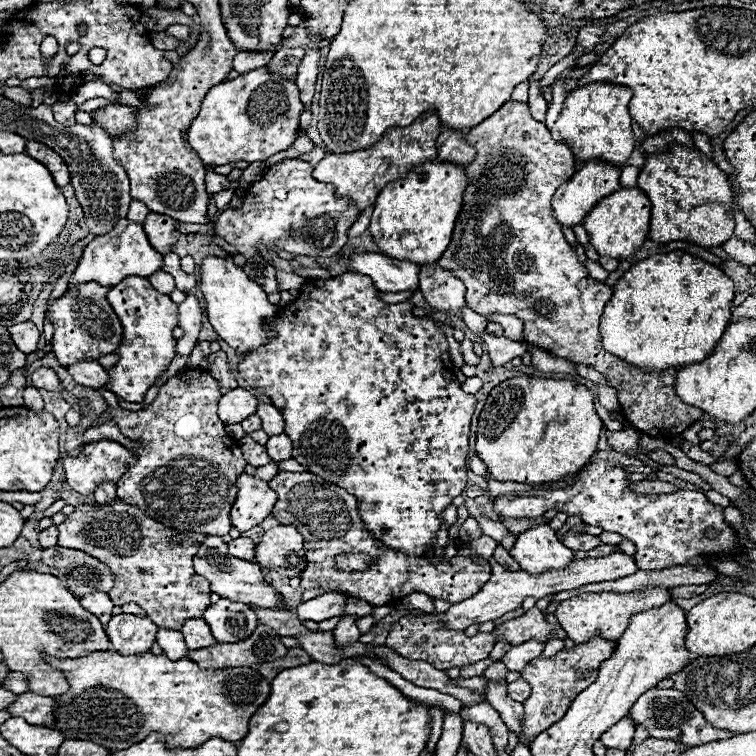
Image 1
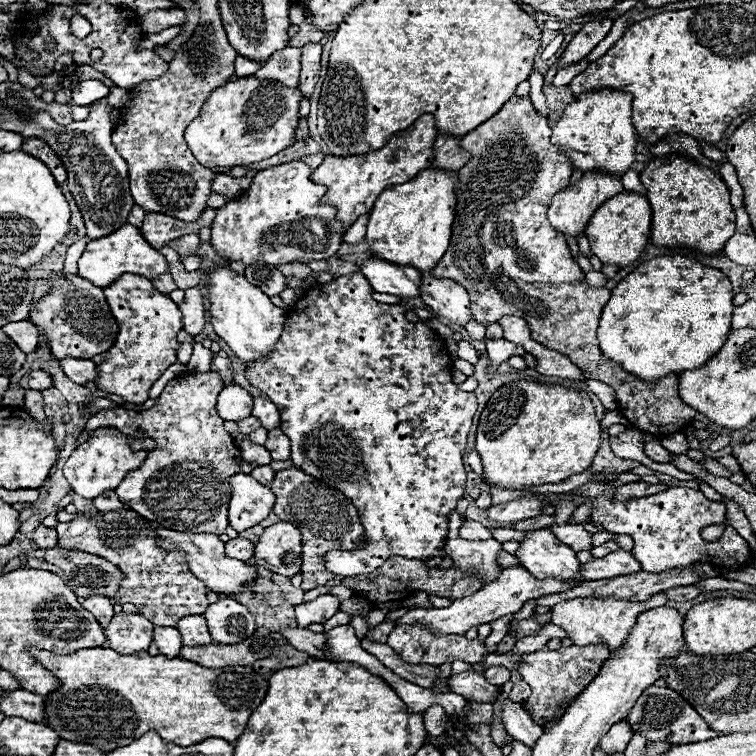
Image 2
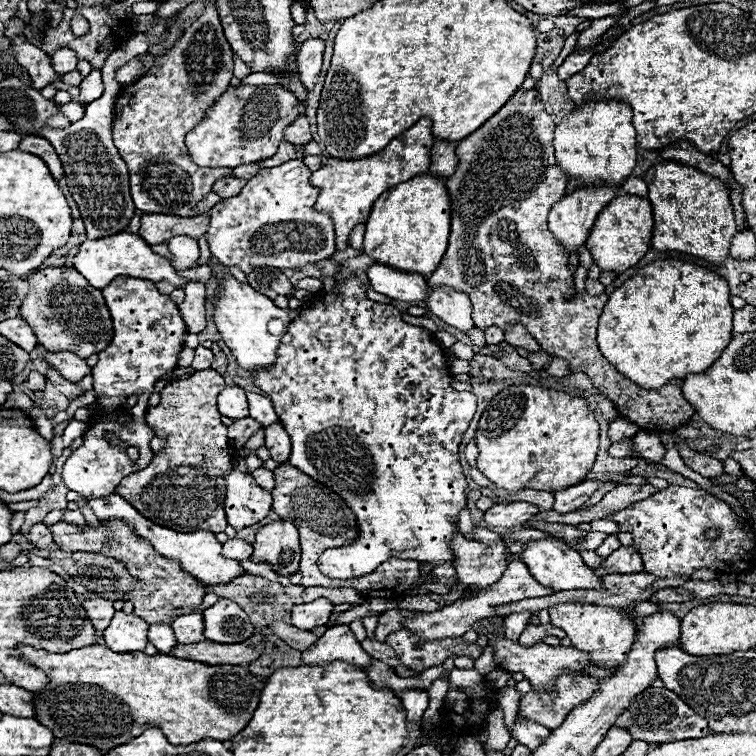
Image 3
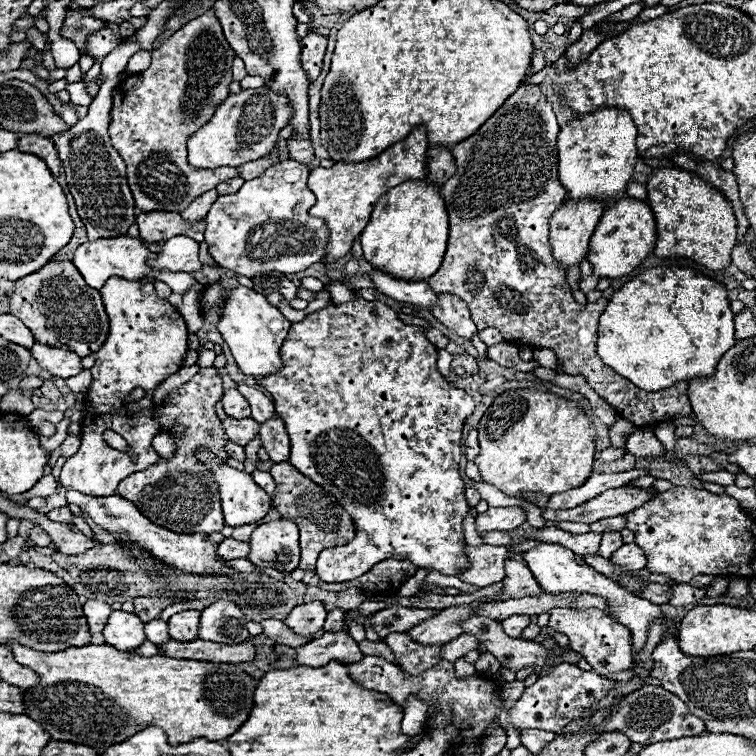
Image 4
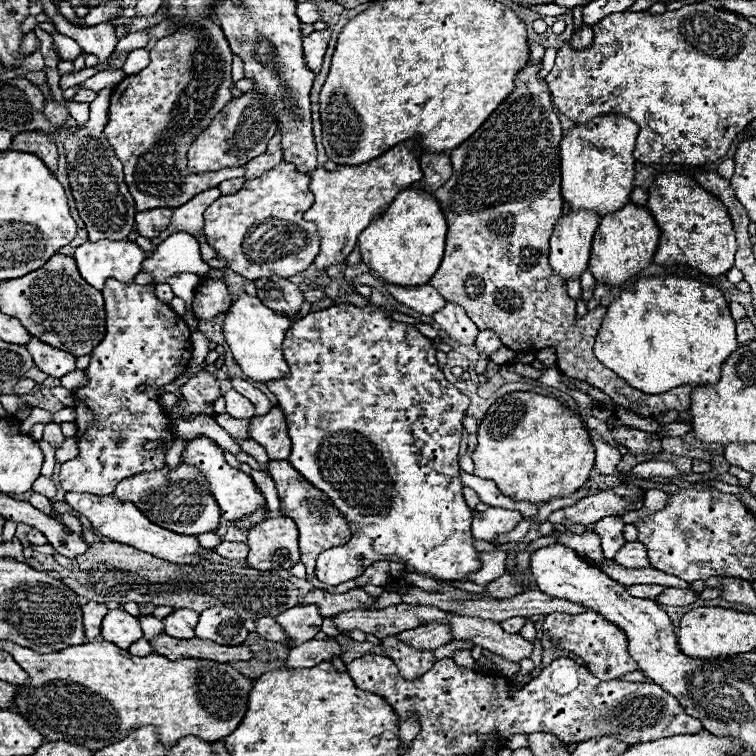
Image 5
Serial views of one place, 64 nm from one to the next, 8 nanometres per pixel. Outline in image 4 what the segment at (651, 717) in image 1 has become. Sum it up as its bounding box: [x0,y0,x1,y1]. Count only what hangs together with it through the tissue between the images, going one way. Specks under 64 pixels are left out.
[602,686,706,744]

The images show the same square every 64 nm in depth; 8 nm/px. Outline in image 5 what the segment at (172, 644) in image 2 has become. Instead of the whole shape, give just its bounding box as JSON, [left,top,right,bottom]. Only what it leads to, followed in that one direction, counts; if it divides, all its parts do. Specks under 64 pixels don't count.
[140,616,164,640]

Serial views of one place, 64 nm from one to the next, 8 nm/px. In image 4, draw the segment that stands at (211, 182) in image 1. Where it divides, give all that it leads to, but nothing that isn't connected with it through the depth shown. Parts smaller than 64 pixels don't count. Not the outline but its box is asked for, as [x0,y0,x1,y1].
[216,178,246,196]

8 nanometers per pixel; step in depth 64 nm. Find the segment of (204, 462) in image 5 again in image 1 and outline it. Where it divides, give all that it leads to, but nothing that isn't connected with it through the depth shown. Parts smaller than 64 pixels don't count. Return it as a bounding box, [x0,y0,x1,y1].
[230,474,278,532]

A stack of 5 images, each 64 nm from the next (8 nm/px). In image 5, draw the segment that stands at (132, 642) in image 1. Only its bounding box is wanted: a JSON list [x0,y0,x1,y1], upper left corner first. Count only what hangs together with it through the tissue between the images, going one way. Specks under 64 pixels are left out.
[102,608,142,650]

